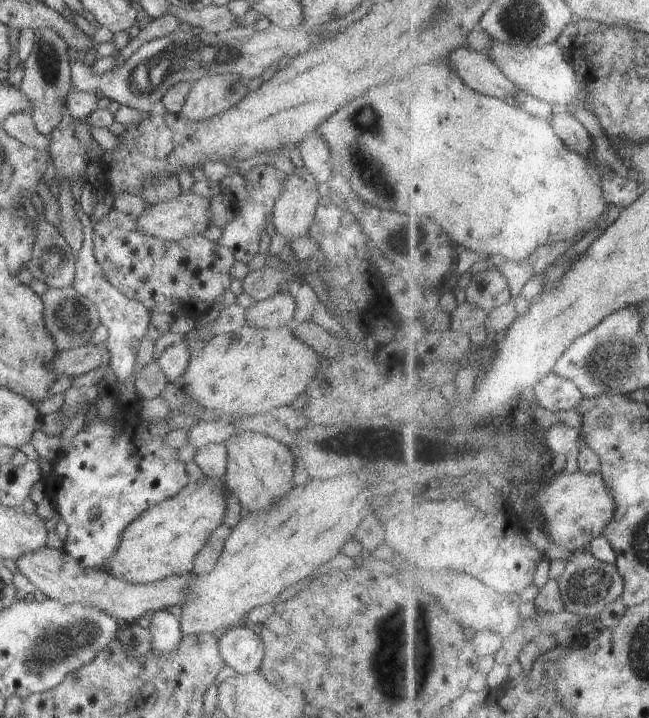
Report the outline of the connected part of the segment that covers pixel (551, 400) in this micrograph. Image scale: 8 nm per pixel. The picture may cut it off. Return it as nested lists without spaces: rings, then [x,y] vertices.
[[[552,373],[534,390],[537,403],[550,412],[579,410],[585,394],[572,378]]]

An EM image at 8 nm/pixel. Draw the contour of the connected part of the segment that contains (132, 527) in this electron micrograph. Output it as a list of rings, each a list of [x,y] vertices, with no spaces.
[[[205,478],[199,483],[191,480],[176,496],[152,505],[134,518],[124,528],[116,554],[103,571],[132,584],[150,584],[193,572],[196,554],[204,548],[212,532],[223,524],[226,514],[223,483],[221,479]]]

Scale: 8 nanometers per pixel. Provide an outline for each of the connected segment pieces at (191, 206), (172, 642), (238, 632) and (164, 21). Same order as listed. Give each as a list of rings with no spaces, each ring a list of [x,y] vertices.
[[[192,191],[182,192],[180,196],[168,198],[166,202],[162,200],[158,204],[150,203],[150,206],[136,217],[136,224],[138,224],[138,230],[148,236],[164,241],[180,242],[182,238],[188,238],[188,236],[202,235],[212,226],[212,202]]]
[[[163,609],[150,614],[149,620],[152,648],[160,650],[164,656],[174,652],[183,636],[180,632],[179,618],[171,609]]]
[[[242,625],[229,627],[217,635],[218,650],[225,664],[237,674],[247,675],[261,667],[264,656],[262,639]]]
[[[174,14],[162,15],[160,18],[150,20],[142,30],[139,30],[138,36],[134,40],[130,39],[128,46],[124,46],[122,50],[117,51],[118,54],[118,66],[122,66],[140,46],[160,37],[170,36],[174,32],[178,31],[182,24],[182,20],[178,20],[178,16]]]

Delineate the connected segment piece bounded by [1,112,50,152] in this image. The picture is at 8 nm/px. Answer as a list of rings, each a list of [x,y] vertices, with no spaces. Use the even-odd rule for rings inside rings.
[[[16,112],[16,114],[10,114],[1,127],[4,132],[12,138],[16,138],[18,142],[40,150],[40,152],[49,152],[50,150],[50,138],[49,136],[42,136],[38,130],[36,130],[35,124],[30,114],[24,114],[24,112]]]

